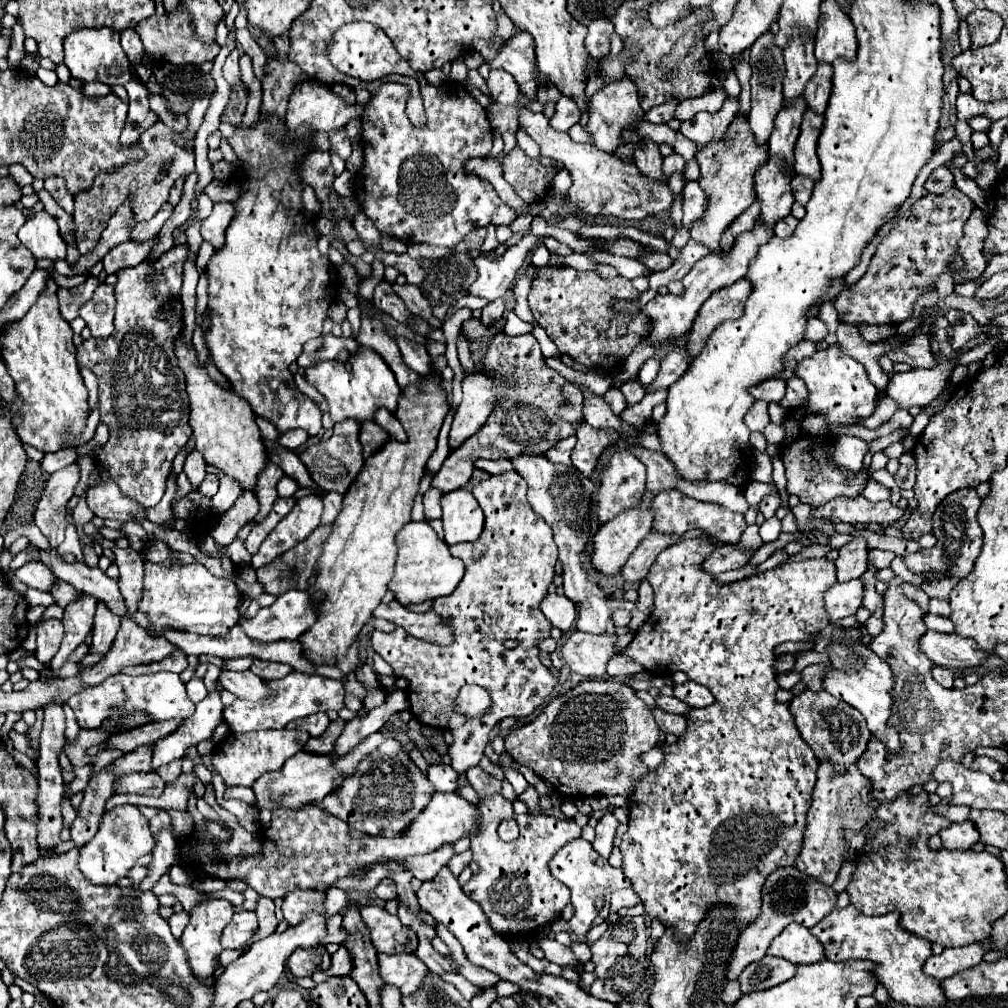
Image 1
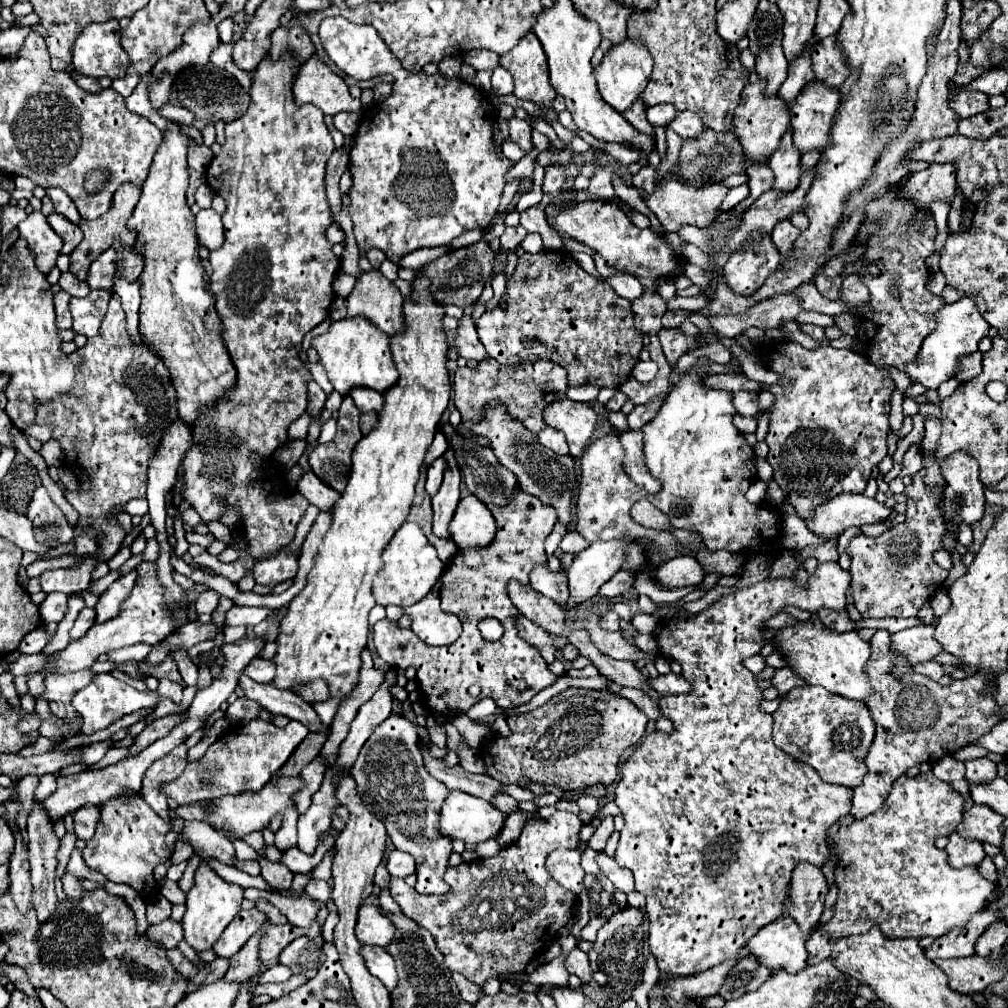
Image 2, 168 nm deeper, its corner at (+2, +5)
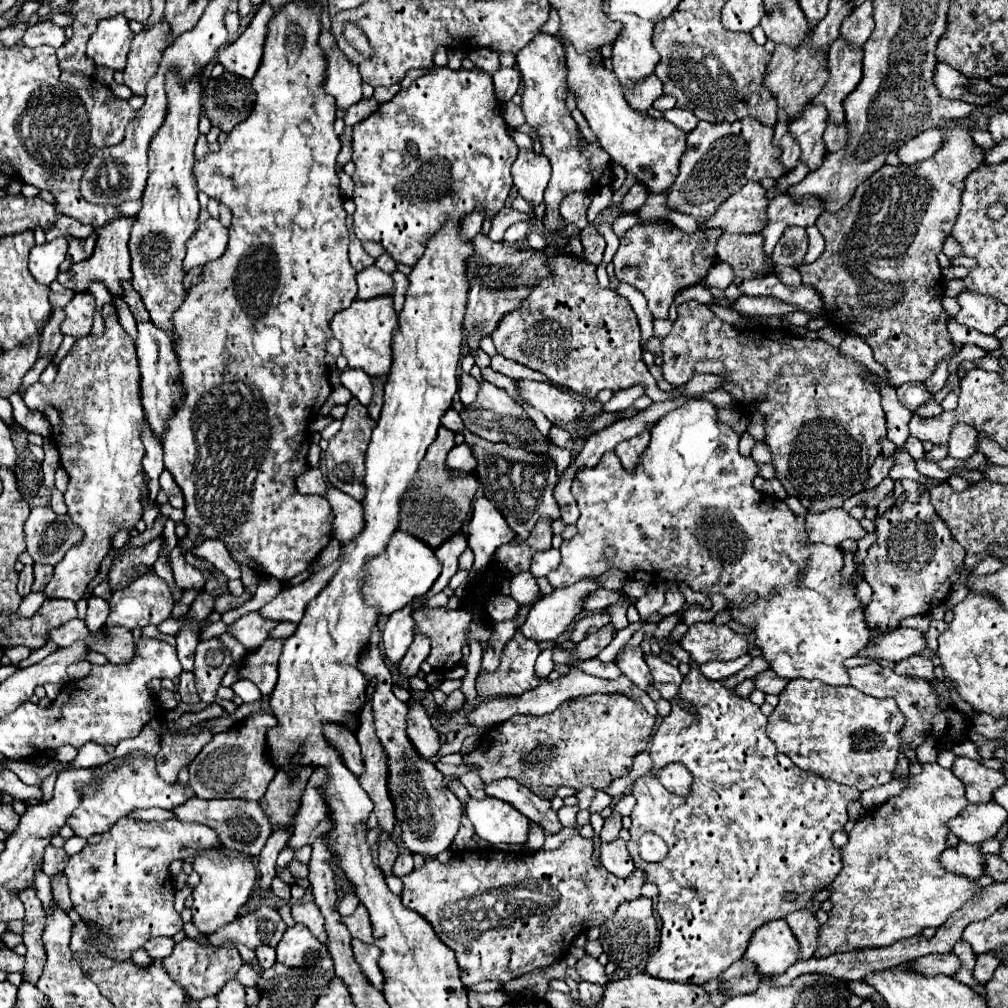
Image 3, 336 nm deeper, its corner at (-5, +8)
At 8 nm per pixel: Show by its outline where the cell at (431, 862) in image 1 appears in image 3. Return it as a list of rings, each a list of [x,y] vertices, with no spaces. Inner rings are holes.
[[[410,851],[400,853],[398,859],[394,861],[392,871],[394,871],[394,875],[398,875],[398,877],[404,877],[404,875],[412,873],[412,871],[414,871],[414,865],[412,865],[412,853],[410,853]]]

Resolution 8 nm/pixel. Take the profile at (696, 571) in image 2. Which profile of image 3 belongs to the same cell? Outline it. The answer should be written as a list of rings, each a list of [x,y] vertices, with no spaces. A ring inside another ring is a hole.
[[[668,581],[668,593],[666,593],[666,603],[662,605],[662,609],[658,611],[658,615],[664,619],[668,615],[674,615],[676,611],[680,611],[684,605],[684,595],[678,591],[678,583]]]

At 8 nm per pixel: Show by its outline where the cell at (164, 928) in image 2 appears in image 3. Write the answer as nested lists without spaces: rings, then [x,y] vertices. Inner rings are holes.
[[[154,937],[152,941],[148,941],[148,945],[144,945],[148,957],[152,959],[164,959],[172,953],[174,949],[174,941],[170,937]]]

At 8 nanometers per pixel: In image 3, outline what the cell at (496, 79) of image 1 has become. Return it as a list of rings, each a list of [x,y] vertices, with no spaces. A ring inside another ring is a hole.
[[[500,67],[494,75],[494,91],[496,97],[506,103],[512,99],[512,95],[518,91],[520,85],[520,73],[514,67]]]

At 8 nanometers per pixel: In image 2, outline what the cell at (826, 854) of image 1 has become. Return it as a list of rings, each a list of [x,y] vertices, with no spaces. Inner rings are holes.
[[[801,862],[793,870],[791,876],[791,892],[793,892],[793,916],[801,930],[807,934],[817,926],[821,912],[825,908],[825,894],[829,890],[827,878],[819,866],[811,862]]]

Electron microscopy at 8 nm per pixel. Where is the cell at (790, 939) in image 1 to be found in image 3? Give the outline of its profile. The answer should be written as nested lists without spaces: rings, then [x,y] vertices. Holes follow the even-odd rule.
[[[784,919],[768,921],[748,941],[744,959],[756,965],[760,975],[780,975],[788,965],[796,963],[796,939]]]

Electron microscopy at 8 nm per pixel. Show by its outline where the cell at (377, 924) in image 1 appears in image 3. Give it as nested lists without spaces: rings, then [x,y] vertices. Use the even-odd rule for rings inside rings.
[[[358,905],[358,909],[356,909],[352,915],[342,917],[340,921],[348,927],[348,933],[350,933],[354,939],[360,939],[360,941],[364,941],[364,943],[374,943],[372,923],[370,923],[368,911],[362,909],[362,905]]]

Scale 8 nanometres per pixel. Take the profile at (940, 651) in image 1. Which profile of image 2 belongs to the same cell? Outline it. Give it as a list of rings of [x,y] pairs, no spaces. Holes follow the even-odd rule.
[[[915,626],[893,634],[893,648],[907,656],[911,664],[933,660],[943,652],[943,646],[933,638],[933,626]]]

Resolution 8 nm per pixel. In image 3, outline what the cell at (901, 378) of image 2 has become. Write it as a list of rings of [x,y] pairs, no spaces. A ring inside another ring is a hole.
[[[906,383],[906,385],[900,385],[896,389],[898,393],[898,399],[900,403],[910,409],[910,411],[916,411],[920,405],[924,405],[932,395],[926,391],[926,385],[924,383]]]

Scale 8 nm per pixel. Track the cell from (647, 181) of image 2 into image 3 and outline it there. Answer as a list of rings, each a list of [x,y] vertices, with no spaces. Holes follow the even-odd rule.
[[[632,185],[630,191],[626,193],[626,197],[622,199],[622,205],[620,205],[620,213],[634,213],[638,207],[644,205],[648,197],[648,191],[644,191],[644,185]]]

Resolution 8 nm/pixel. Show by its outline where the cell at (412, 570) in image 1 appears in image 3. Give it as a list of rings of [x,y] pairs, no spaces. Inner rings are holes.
[[[396,531],[384,553],[370,557],[364,565],[364,585],[362,585],[362,595],[364,601],[372,607],[378,607],[382,615],[392,615],[394,611],[402,609],[412,597],[424,595],[440,575],[440,563],[436,561],[436,555],[428,545],[420,543],[416,537],[404,531]]]

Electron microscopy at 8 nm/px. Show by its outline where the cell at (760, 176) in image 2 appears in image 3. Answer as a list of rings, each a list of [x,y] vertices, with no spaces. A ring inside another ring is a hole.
[[[776,123],[774,127],[774,141],[776,145],[782,147],[782,165],[786,165],[788,169],[794,169],[798,159],[800,159],[800,147],[796,143],[796,139],[788,133],[788,125],[786,123]]]

